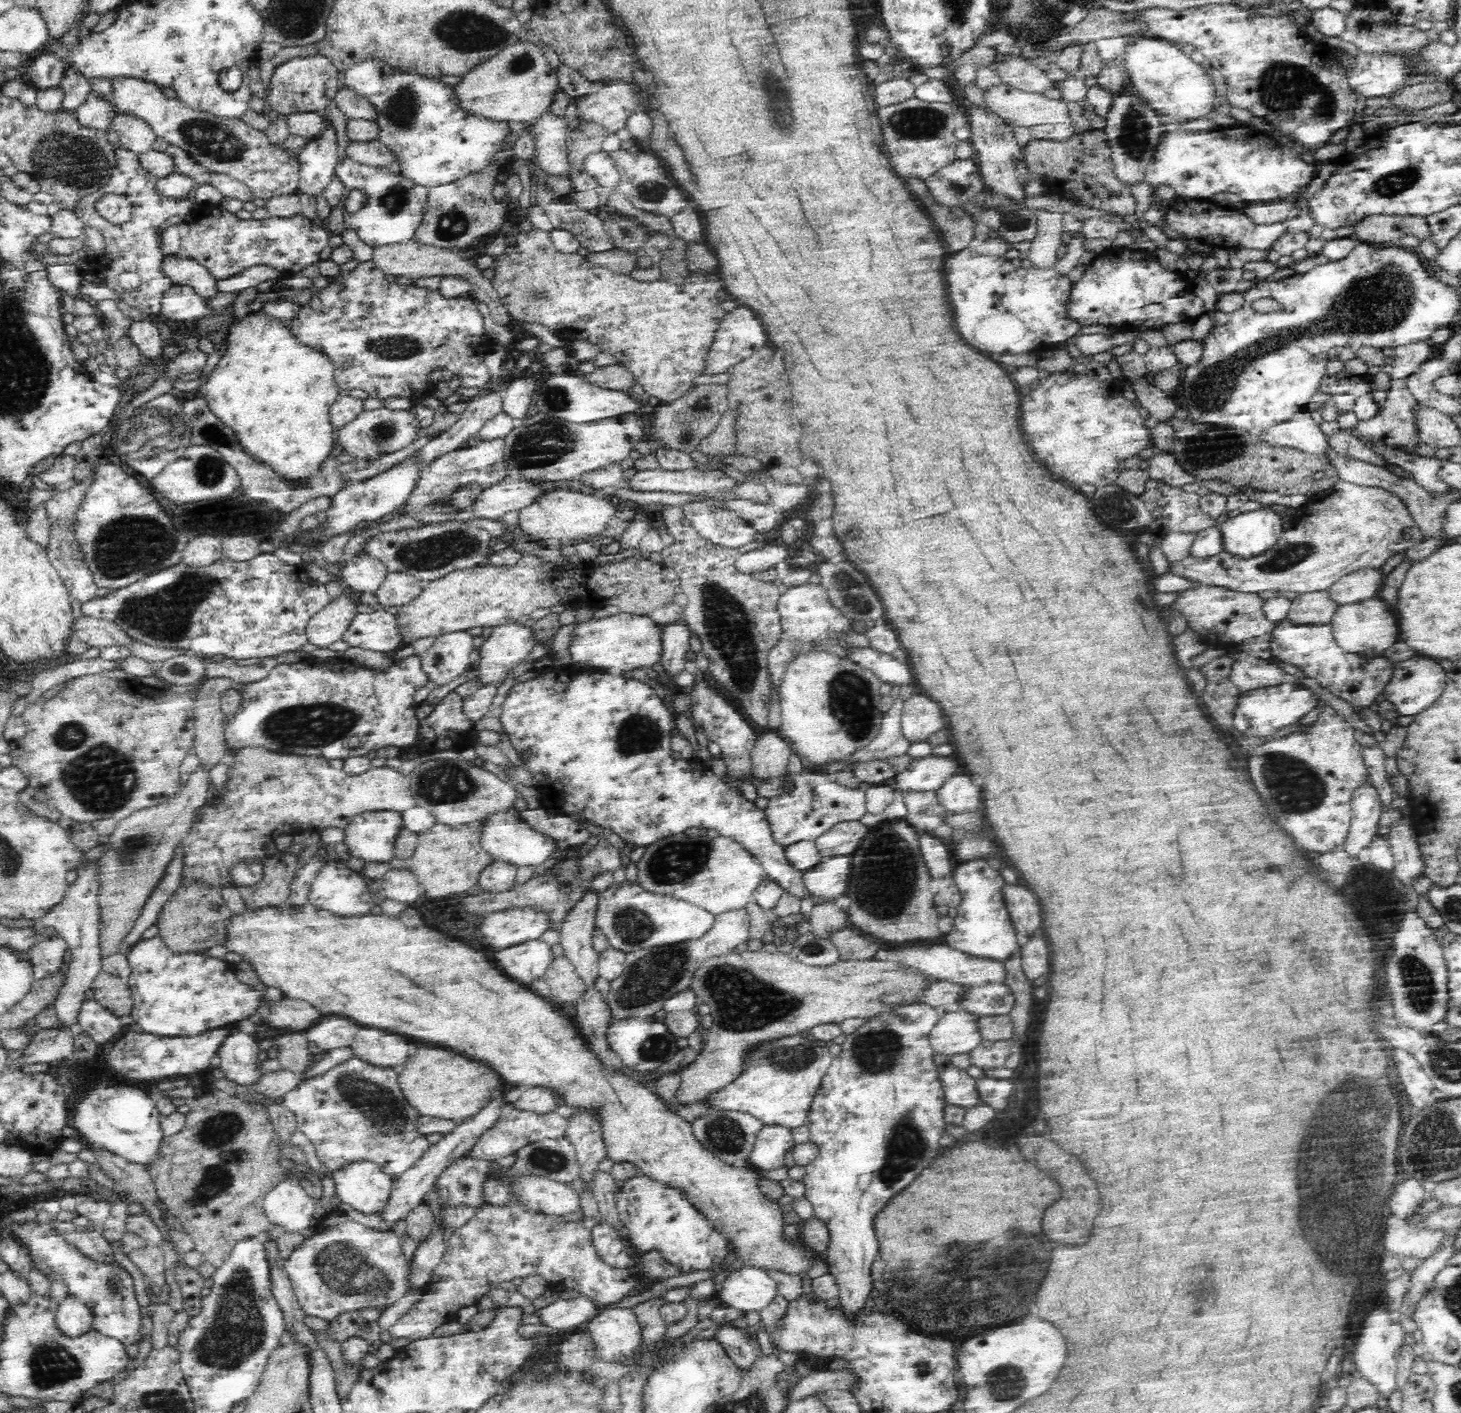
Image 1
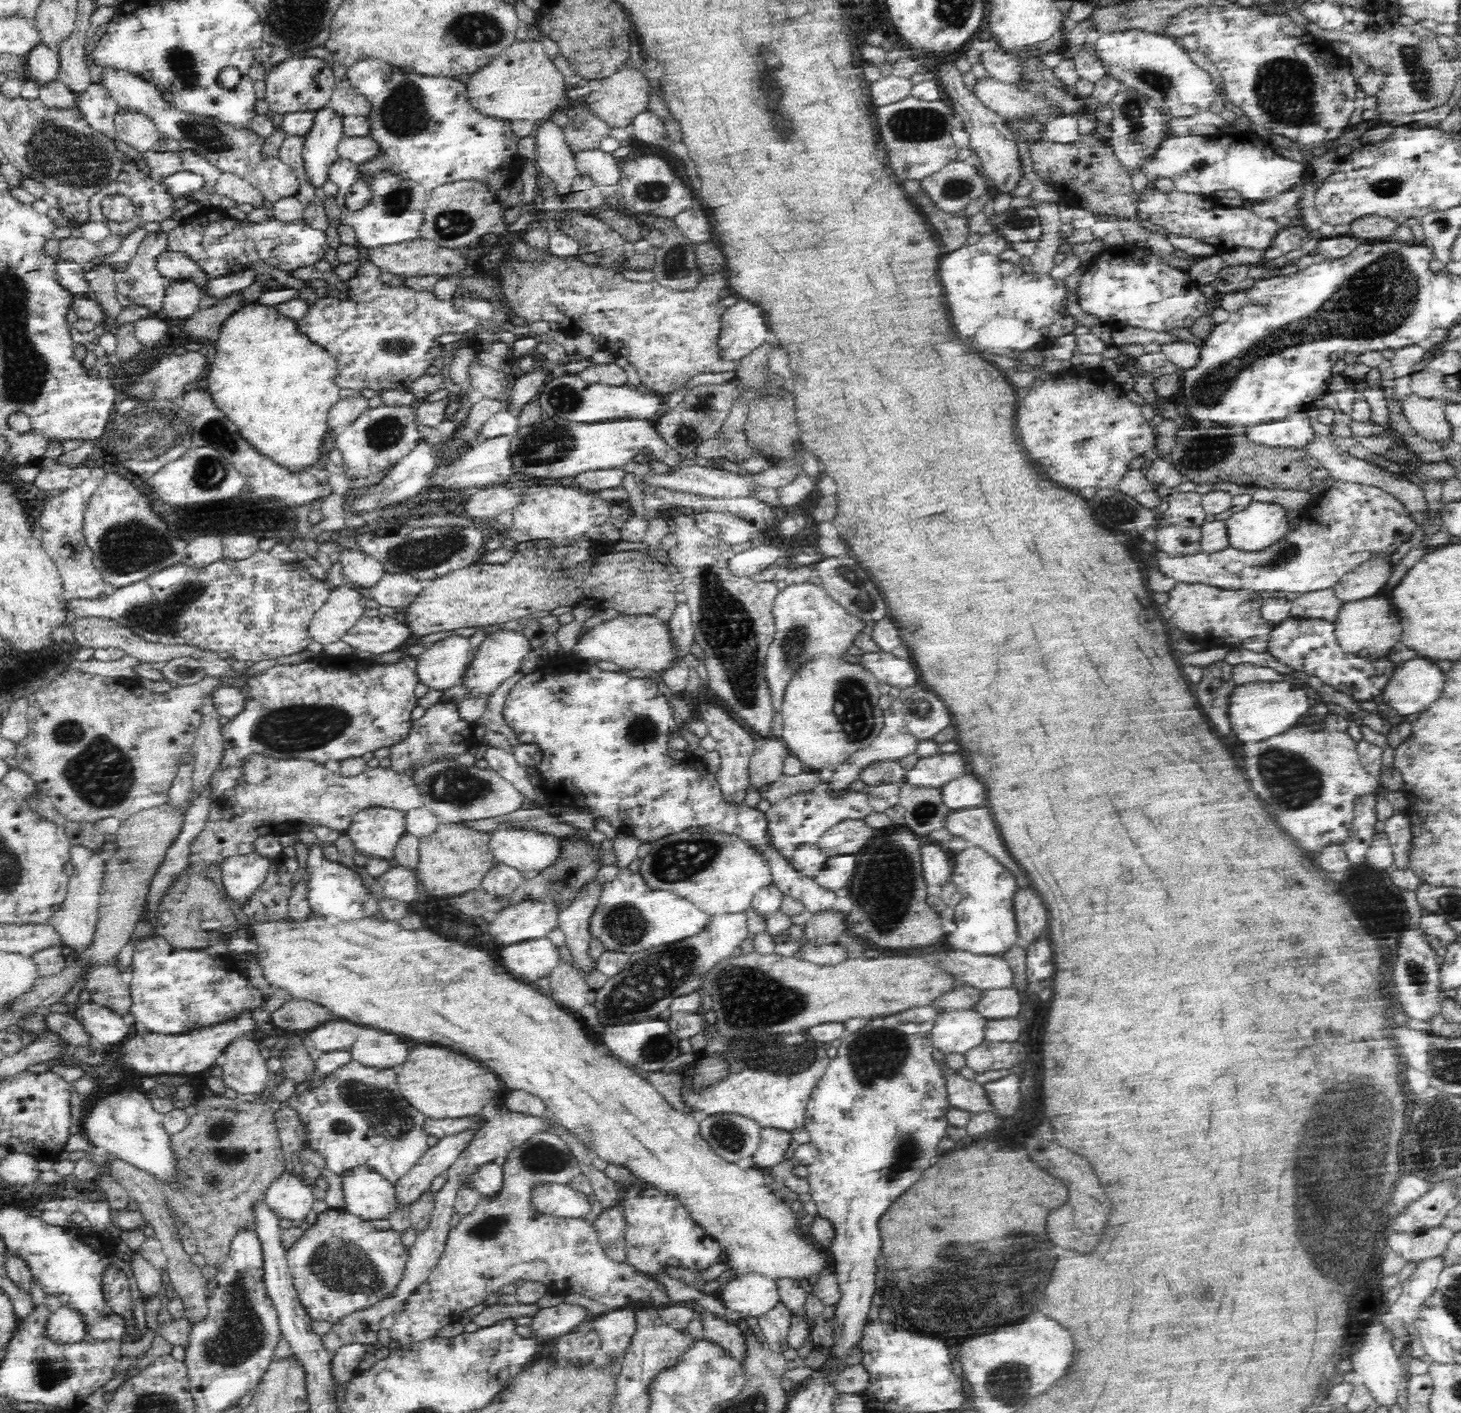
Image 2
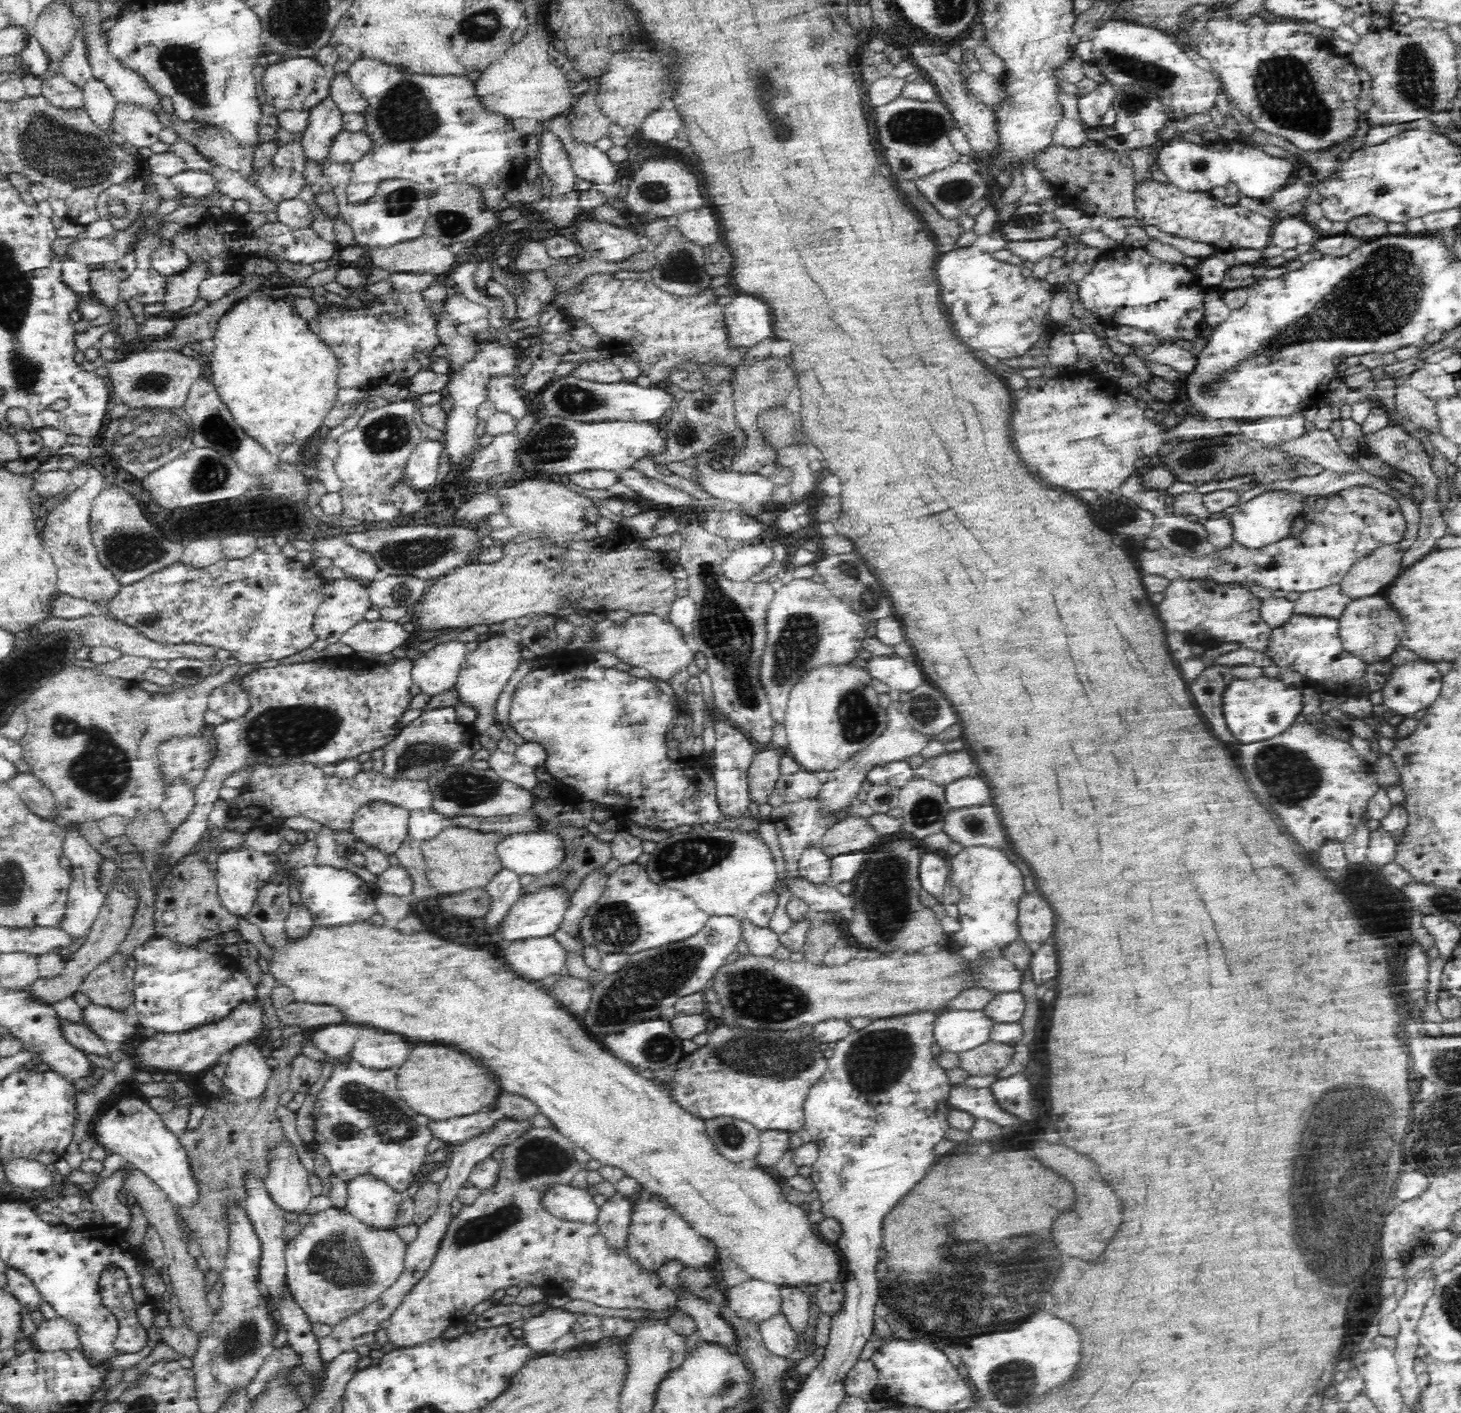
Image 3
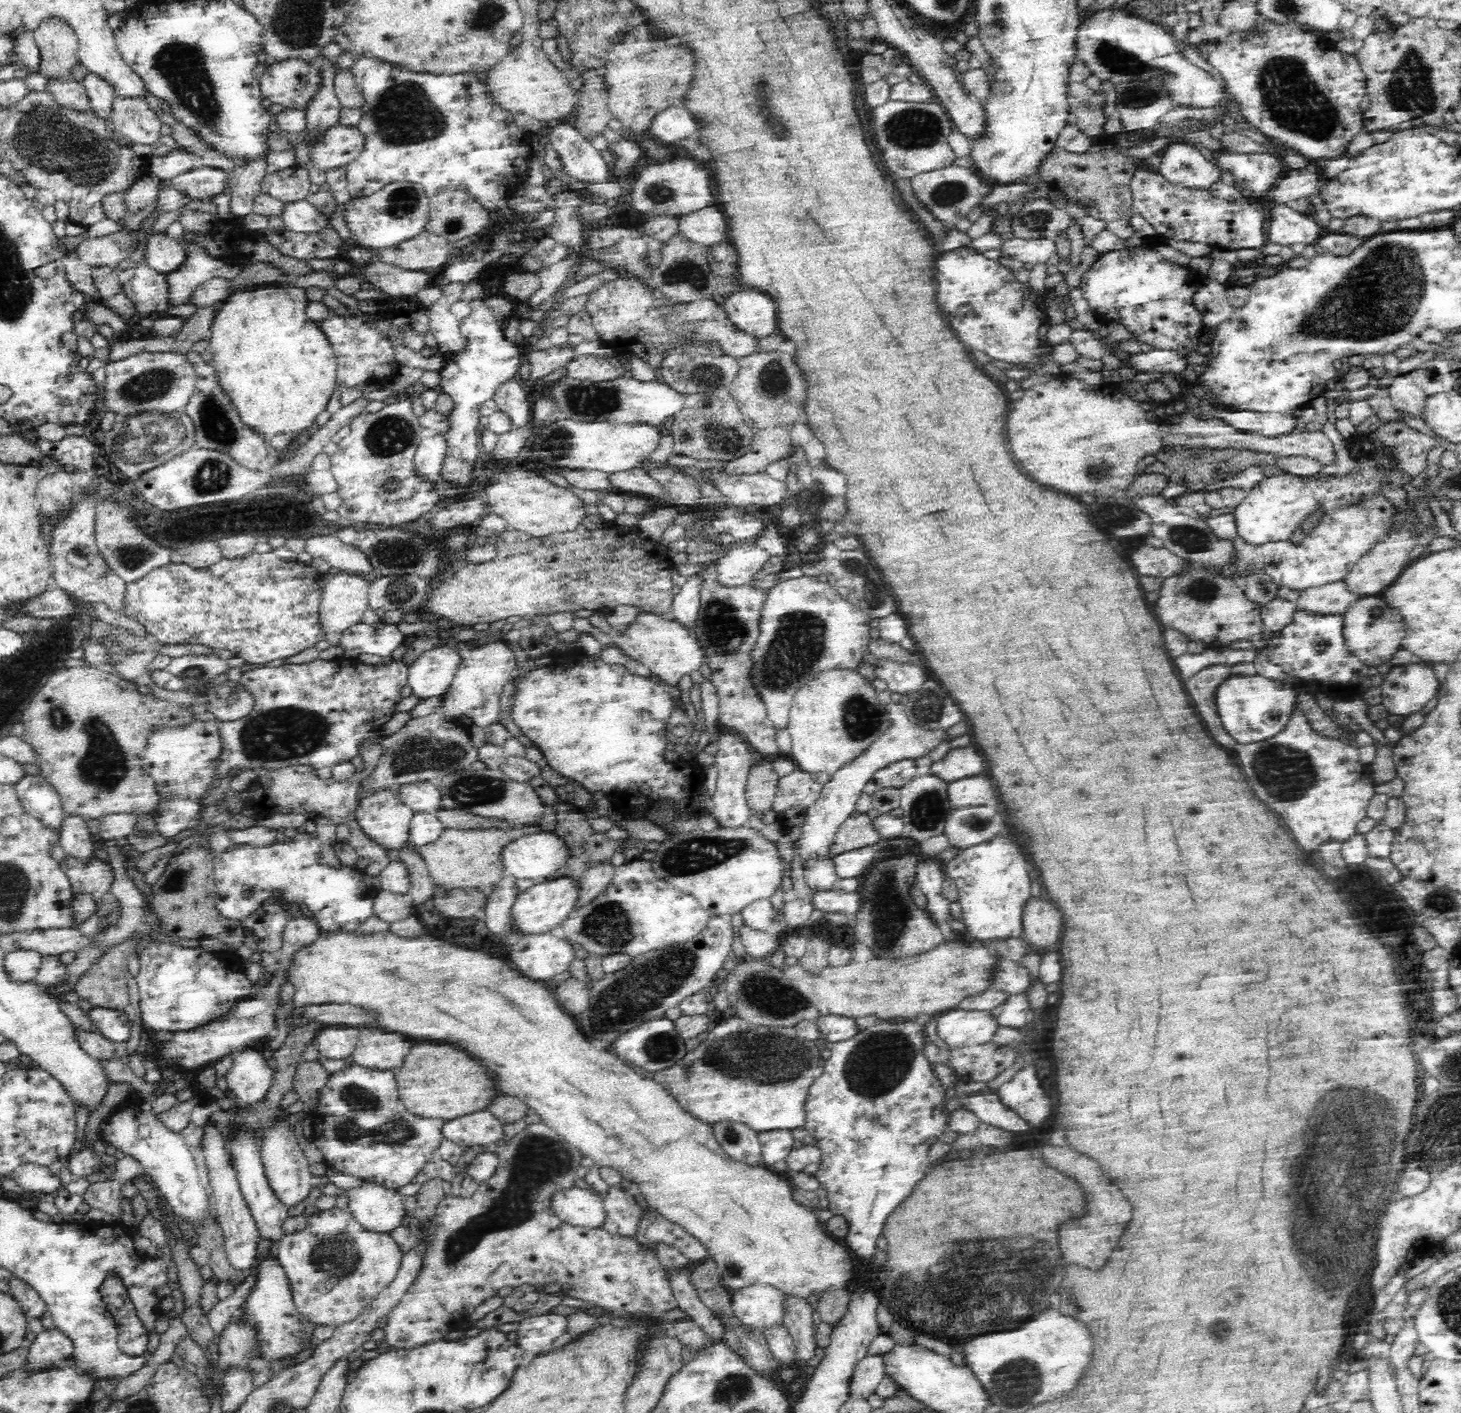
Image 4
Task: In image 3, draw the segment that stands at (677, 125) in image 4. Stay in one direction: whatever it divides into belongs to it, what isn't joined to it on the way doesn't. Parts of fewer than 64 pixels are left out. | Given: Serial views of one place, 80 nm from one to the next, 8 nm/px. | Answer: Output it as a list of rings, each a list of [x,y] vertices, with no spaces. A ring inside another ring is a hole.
[[[656,109],[644,116],[639,124],[639,136],[645,140],[652,140],[664,144],[672,139],[674,132],[682,126],[678,114],[672,110]]]

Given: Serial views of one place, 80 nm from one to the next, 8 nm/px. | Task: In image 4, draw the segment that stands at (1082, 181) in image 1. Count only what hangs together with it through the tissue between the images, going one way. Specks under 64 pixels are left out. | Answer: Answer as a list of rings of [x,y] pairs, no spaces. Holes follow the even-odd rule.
[[[1094,140],[1094,144],[1081,153],[1068,152],[1055,146],[1042,157],[1038,173],[1051,184],[1048,199],[1056,208],[1064,209],[1069,217],[1075,218],[1082,212],[1105,222],[1128,222],[1135,214],[1130,184],[1136,168],[1137,162],[1107,143]]]

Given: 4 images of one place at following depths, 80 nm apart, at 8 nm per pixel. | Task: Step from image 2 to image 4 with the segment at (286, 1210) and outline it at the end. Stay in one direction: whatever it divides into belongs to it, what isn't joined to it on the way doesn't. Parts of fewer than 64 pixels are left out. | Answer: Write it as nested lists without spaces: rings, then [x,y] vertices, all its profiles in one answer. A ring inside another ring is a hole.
[[[280,1117],[276,1119],[278,1119],[278,1124],[276,1127],[270,1128],[260,1149],[261,1161],[264,1166],[264,1175],[266,1175],[274,1195],[289,1209],[292,1206],[298,1206],[300,1202],[304,1202],[304,1199],[310,1196],[310,1190],[317,1179],[309,1169],[310,1164],[298,1145],[298,1139],[296,1139],[293,1129],[284,1119]]]

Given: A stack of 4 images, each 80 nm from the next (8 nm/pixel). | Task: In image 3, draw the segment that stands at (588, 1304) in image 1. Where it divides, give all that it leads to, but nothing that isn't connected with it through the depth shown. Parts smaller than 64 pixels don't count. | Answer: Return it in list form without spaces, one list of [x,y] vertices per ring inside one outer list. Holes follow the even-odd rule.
[[[550,1307],[542,1314],[525,1320],[521,1326],[522,1336],[533,1352],[551,1350],[555,1340],[570,1332],[578,1316],[576,1312],[568,1312],[564,1308]]]

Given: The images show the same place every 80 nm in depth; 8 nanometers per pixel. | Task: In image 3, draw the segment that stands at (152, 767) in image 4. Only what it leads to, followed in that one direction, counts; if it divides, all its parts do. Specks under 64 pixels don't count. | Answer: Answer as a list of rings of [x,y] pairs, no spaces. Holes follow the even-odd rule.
[[[201,732],[194,739],[166,742],[161,746],[157,762],[163,770],[168,786],[178,775],[186,775],[193,788],[204,778],[212,763],[213,744],[204,739]]]

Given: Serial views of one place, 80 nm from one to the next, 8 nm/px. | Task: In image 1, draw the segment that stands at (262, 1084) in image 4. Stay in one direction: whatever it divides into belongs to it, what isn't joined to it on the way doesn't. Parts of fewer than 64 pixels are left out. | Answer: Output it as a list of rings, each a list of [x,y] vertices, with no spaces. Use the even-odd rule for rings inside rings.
[[[232,1027],[229,1028],[215,1052],[215,1055],[220,1058],[219,1068],[224,1072],[224,1078],[230,1079],[234,1083],[240,1083],[240,1085],[248,1085],[256,1082],[264,1074],[265,1071],[258,1060],[258,1043],[252,1035],[242,1032],[238,1027],[234,1030]]]

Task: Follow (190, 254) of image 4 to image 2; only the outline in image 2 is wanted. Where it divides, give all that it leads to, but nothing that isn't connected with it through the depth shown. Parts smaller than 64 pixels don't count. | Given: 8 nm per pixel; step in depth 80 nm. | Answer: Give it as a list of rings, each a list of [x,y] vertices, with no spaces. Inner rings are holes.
[[[174,281],[166,290],[161,314],[176,320],[188,320],[190,316],[200,312],[200,298],[202,293],[196,287],[196,282]]]

